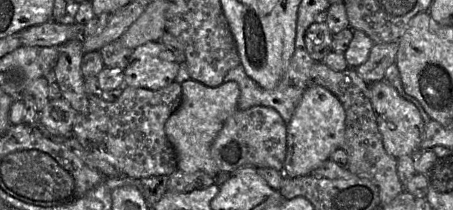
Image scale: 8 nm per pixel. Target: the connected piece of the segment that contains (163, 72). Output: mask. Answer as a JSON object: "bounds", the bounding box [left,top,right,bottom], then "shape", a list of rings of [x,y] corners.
{"bounds":[124,42,180,91],"shape":[[[148,42],[132,51],[124,73],[124,85],[152,91],[175,81],[180,64],[161,42]]]}

